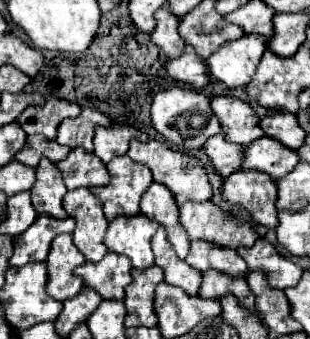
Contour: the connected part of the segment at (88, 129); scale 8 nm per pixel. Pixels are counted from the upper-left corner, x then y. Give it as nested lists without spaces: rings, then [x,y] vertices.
[[[82,107],[80,115],[78,117],[72,117],[72,119],[66,119],[60,127],[58,127],[58,137],[56,141],[60,145],[68,145],[68,147],[84,147],[88,153],[94,151],[94,131],[96,127],[100,125],[112,125],[112,121],[96,111],[96,109],[90,109],[90,107]]]

